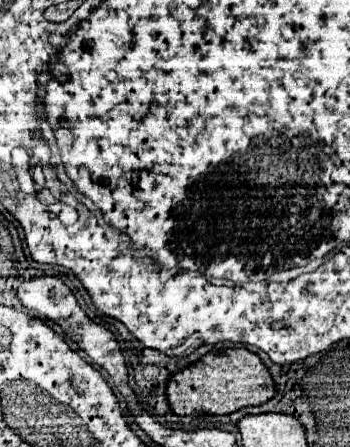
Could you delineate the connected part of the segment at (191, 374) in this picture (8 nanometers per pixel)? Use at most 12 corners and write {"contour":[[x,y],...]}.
{"contour":[[239,347],[175,373],[175,415],[229,415],[263,405],[275,381]]}

